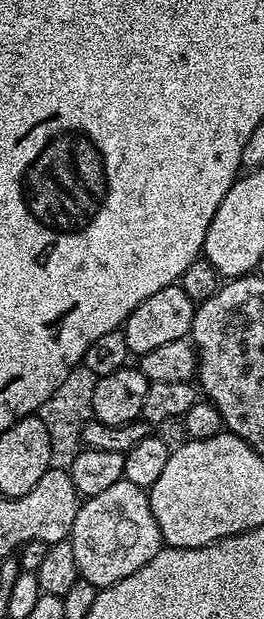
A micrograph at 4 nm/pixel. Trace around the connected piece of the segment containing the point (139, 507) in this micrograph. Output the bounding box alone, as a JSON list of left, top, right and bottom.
[69,480,161,585]

